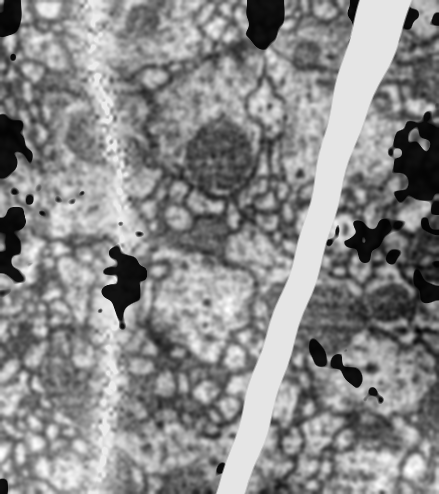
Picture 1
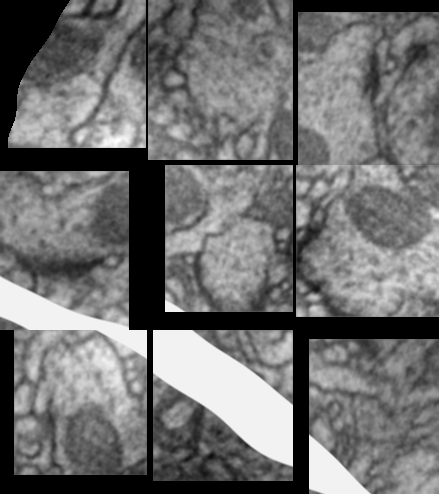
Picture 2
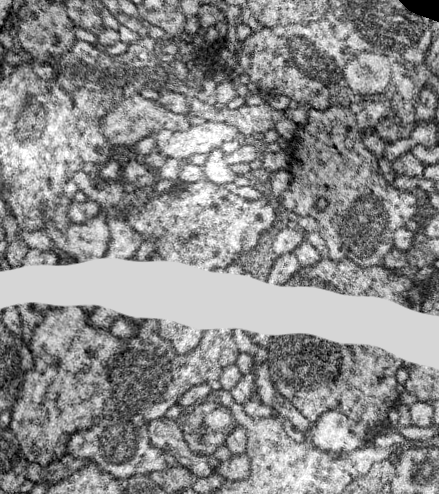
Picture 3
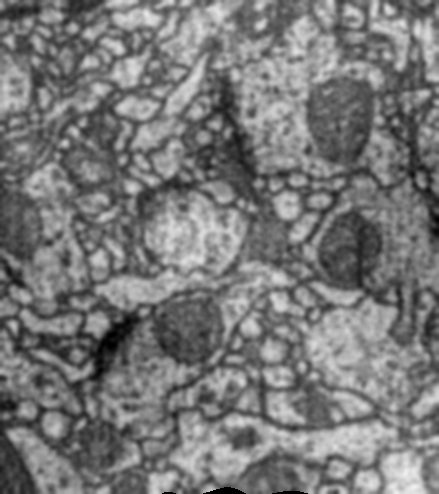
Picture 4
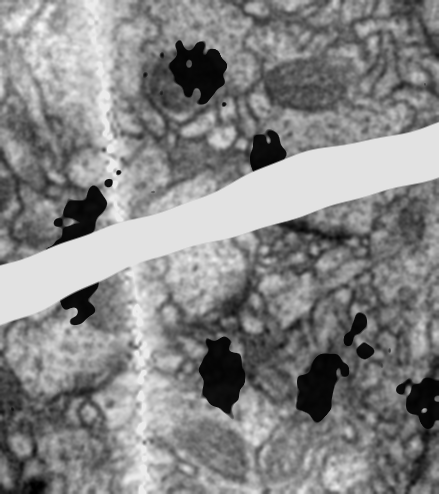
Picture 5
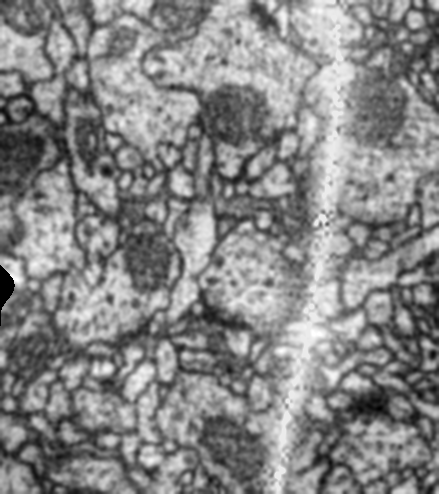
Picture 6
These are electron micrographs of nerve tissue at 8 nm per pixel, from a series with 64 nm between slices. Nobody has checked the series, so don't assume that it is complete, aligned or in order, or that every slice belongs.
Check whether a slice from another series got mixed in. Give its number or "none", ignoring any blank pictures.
none

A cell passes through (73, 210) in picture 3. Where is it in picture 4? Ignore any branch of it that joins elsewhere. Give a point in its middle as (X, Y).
(99, 262)

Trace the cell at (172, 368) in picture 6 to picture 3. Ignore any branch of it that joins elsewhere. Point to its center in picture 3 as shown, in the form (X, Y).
(38, 239)

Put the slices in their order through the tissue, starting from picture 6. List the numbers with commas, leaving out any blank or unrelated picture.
6, 2, 4, 5, 1, 3

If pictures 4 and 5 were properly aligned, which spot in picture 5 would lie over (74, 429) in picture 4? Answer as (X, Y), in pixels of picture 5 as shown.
(16, 420)

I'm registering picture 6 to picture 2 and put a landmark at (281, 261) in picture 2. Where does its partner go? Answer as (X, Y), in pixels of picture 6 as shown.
(285, 241)

